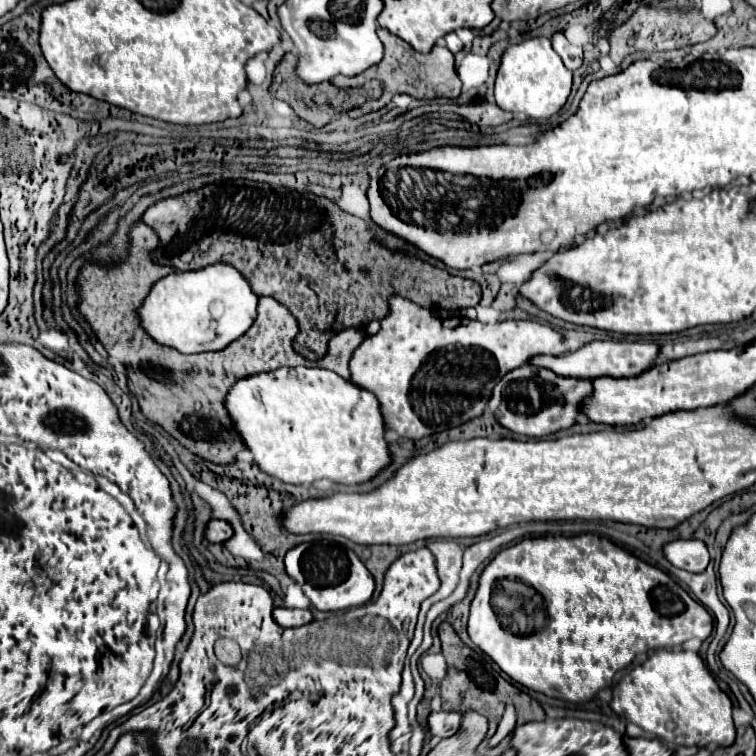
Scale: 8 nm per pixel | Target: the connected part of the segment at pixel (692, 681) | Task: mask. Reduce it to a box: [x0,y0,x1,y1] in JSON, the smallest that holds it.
[611,651,735,747]

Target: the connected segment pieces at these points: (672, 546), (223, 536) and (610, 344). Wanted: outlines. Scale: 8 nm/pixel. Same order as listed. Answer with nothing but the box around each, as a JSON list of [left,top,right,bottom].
[[665,539,709,573],[207,519,233,543],[531,341,659,379]]

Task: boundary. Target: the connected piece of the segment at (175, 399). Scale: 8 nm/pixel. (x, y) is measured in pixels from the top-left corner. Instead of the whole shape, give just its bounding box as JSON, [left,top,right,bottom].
[79,223,365,465]

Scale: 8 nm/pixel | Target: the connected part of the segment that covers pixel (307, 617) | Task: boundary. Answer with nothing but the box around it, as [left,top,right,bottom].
[273,607,313,627]

